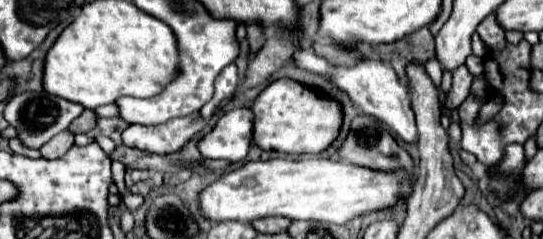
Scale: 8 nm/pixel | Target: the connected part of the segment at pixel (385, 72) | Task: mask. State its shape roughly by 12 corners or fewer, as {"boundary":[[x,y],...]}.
{"boundary":[[312,46],[296,68],[326,76],[364,114],[416,140],[408,88],[388,62],[334,66]]}

